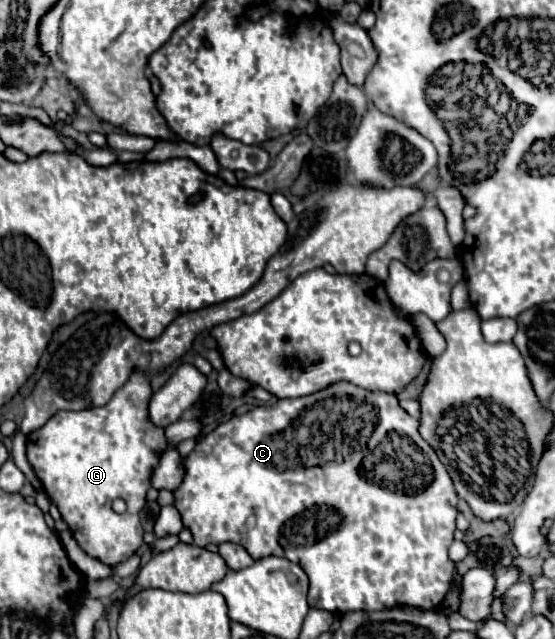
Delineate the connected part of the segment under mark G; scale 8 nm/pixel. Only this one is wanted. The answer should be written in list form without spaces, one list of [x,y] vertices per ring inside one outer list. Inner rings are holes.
[[[134,369],[126,385],[106,405],[82,411],[58,411],[26,437],[28,461],[42,481],[46,495],[62,513],[78,545],[106,565],[126,561],[144,541],[138,513],[146,505],[152,471],[158,467],[160,455],[168,449],[164,429],[152,423],[148,415],[150,397],[148,375]],[[118,497],[126,501],[124,513],[112,509],[112,501]]]

